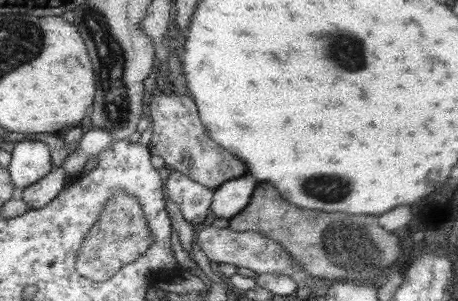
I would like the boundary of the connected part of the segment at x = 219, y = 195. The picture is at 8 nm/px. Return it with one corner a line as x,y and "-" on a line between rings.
250,174
224,182
214,190
212,212
218,219
232,219
249,206
258,184

